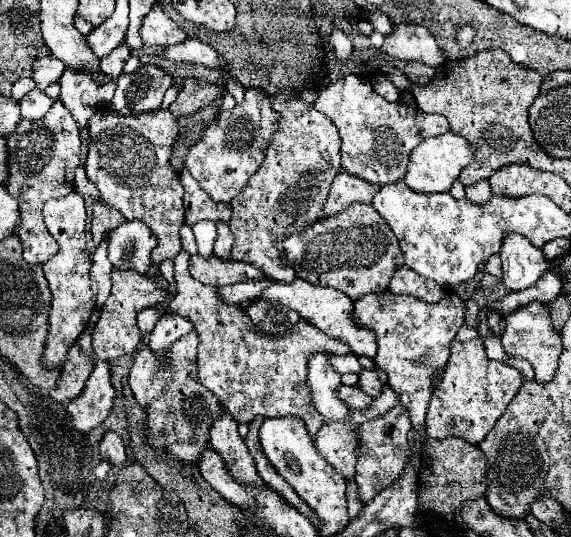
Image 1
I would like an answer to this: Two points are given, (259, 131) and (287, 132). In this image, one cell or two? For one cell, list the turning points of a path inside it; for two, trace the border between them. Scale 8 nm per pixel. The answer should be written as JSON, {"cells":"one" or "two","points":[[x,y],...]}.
{"cells":"two","points":[[264,159],[266,148],[272,139],[272,134],[278,130],[277,119],[279,119],[279,114],[277,111],[272,110],[271,105],[273,104]]}

